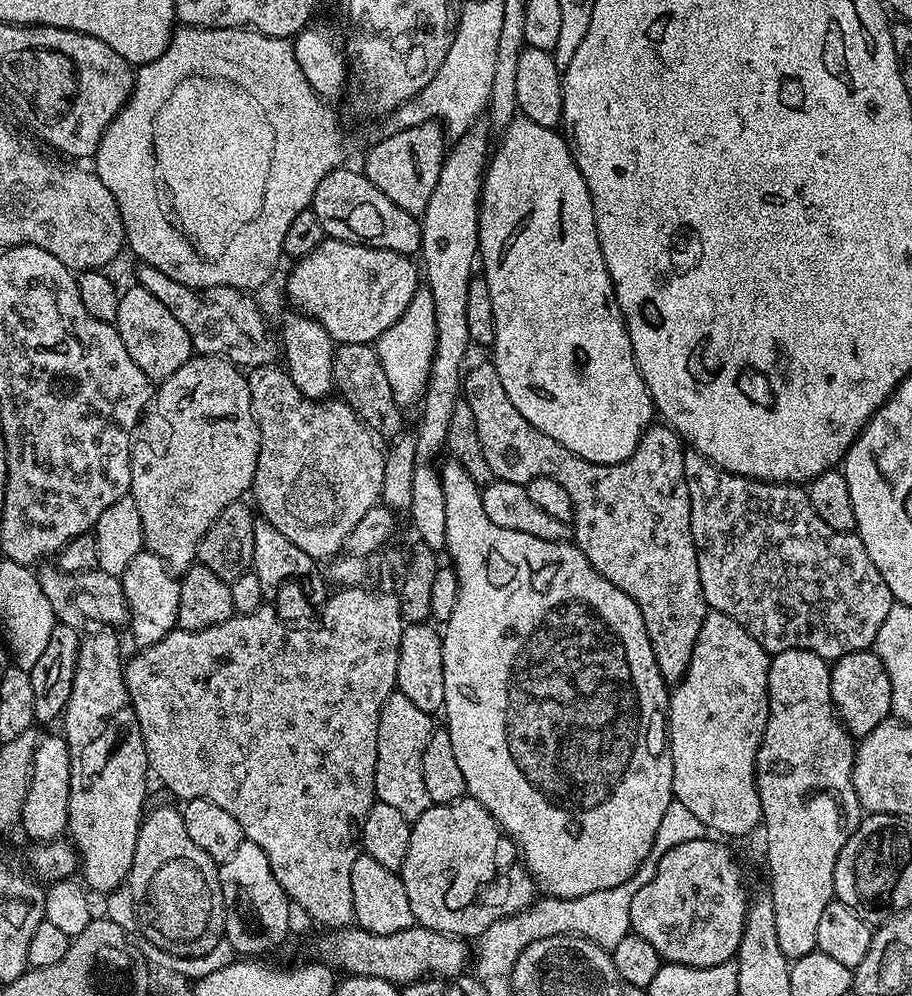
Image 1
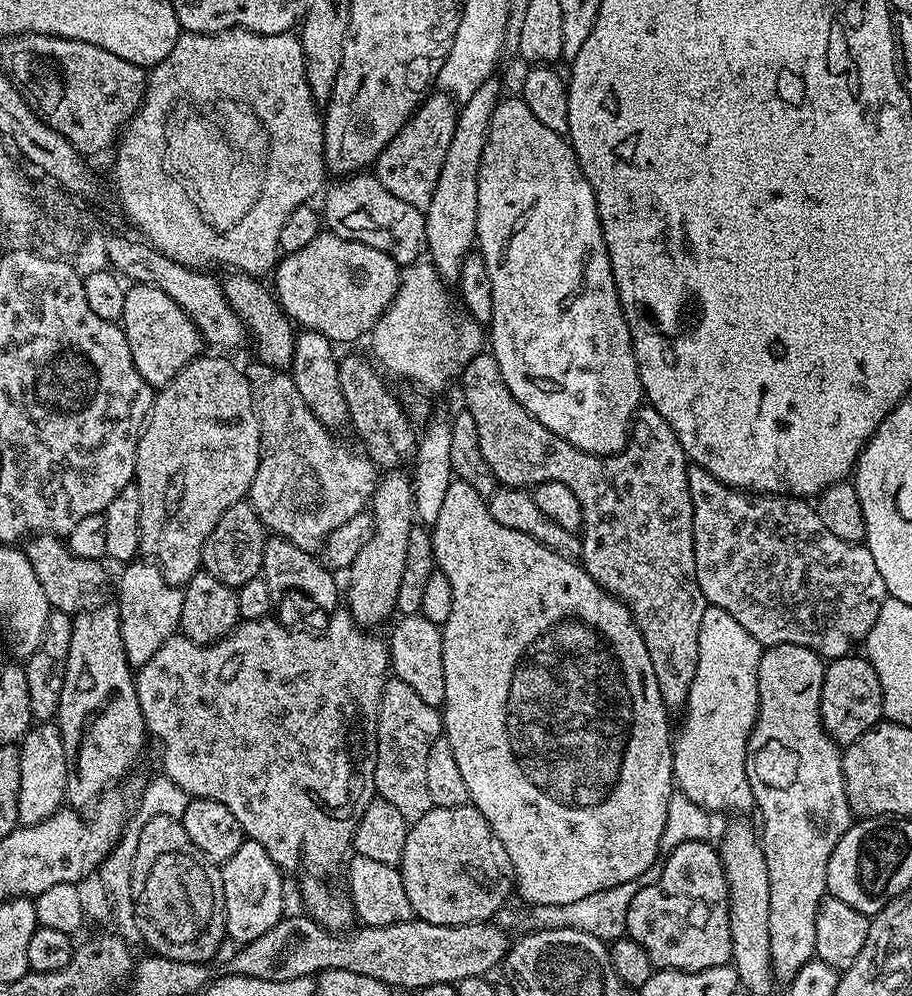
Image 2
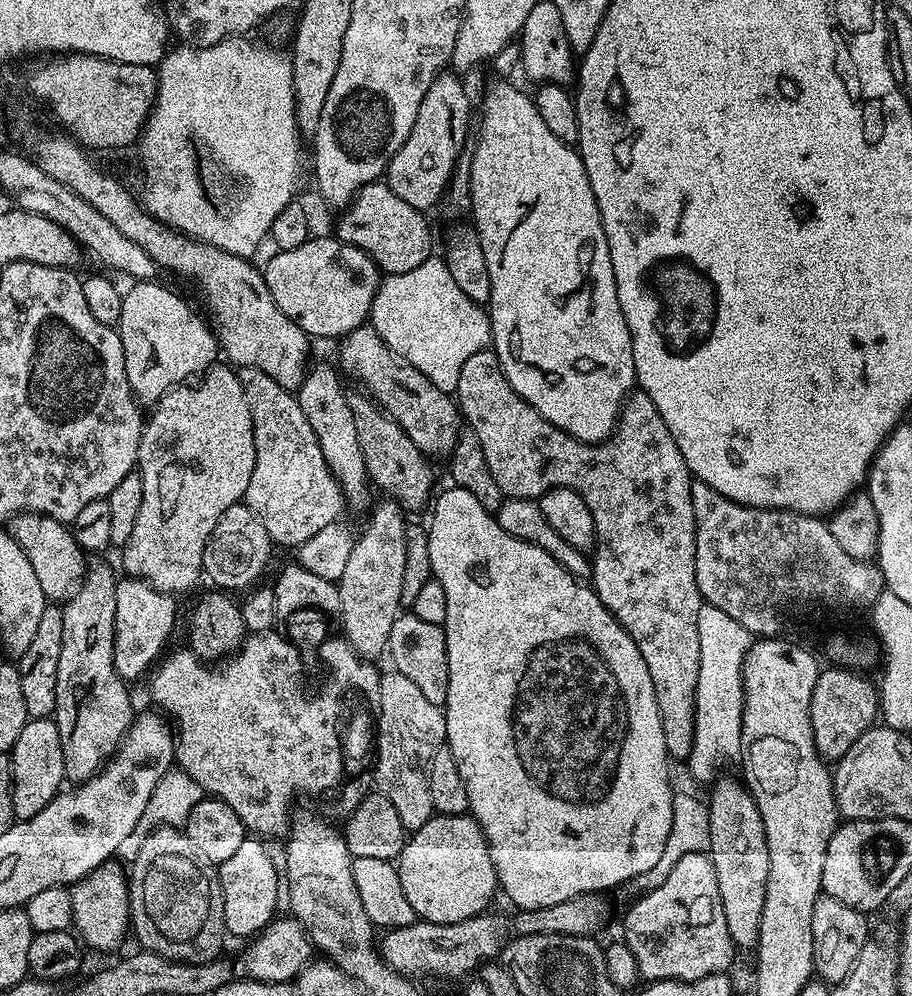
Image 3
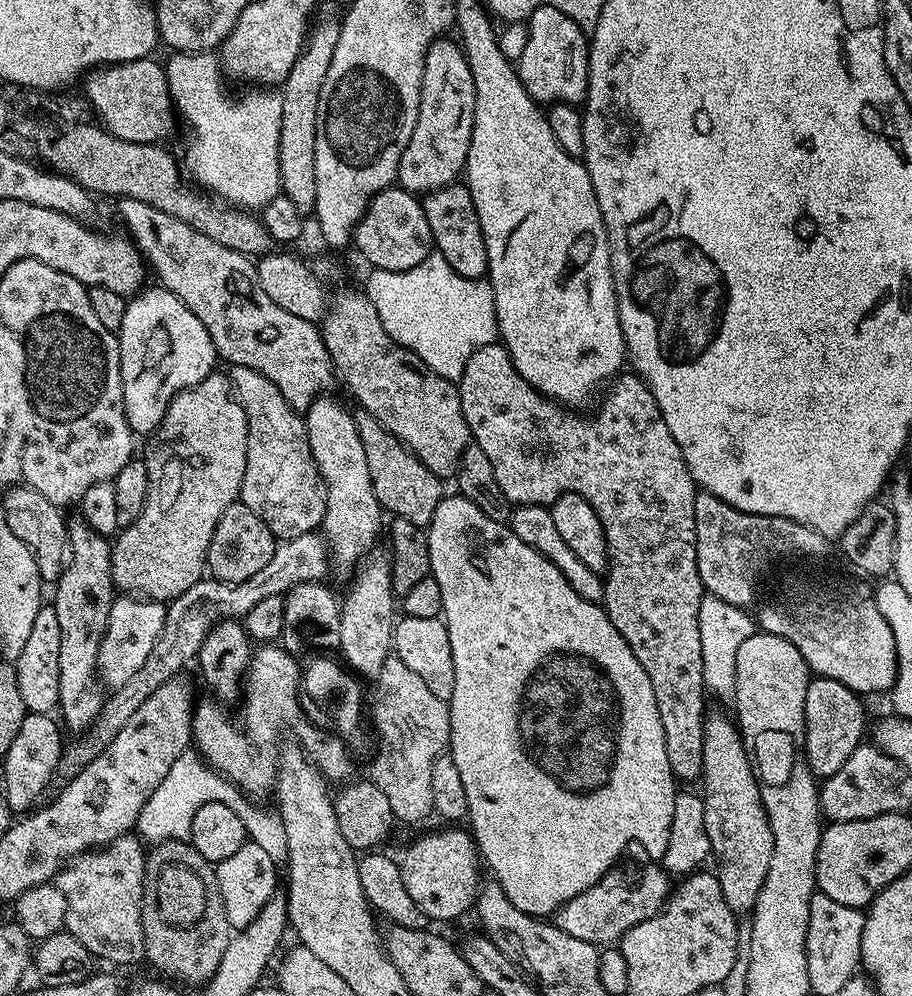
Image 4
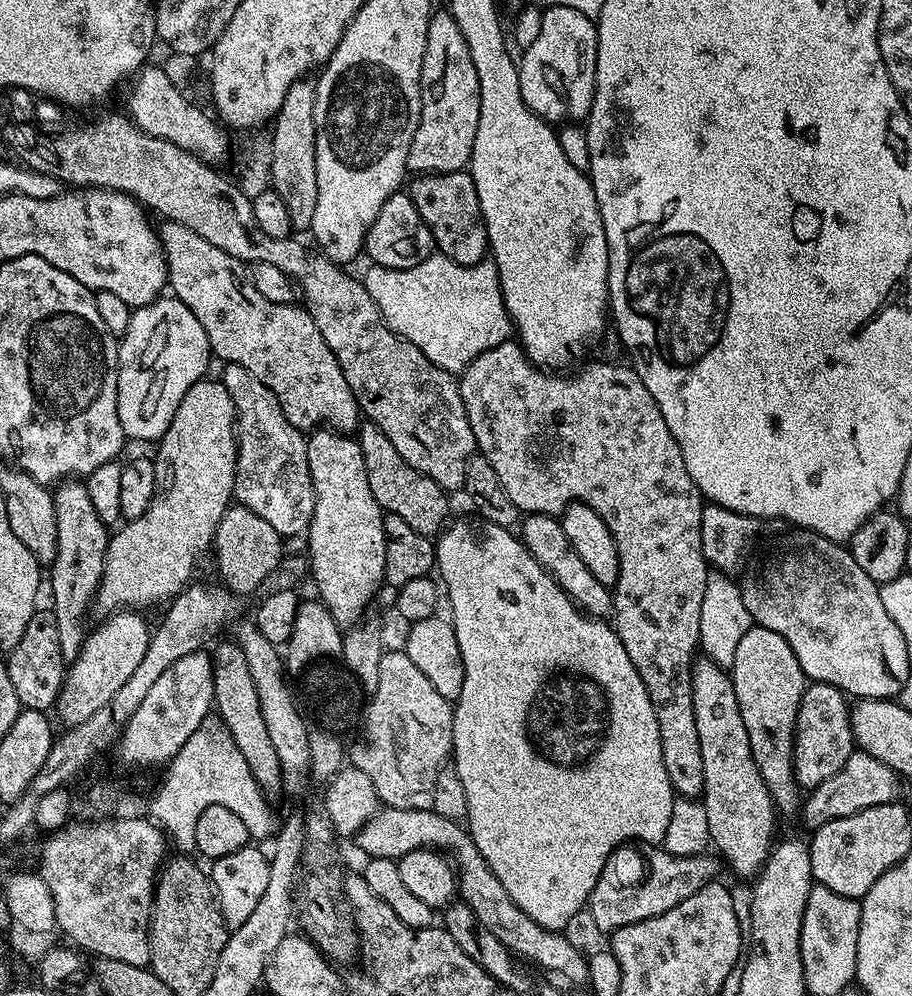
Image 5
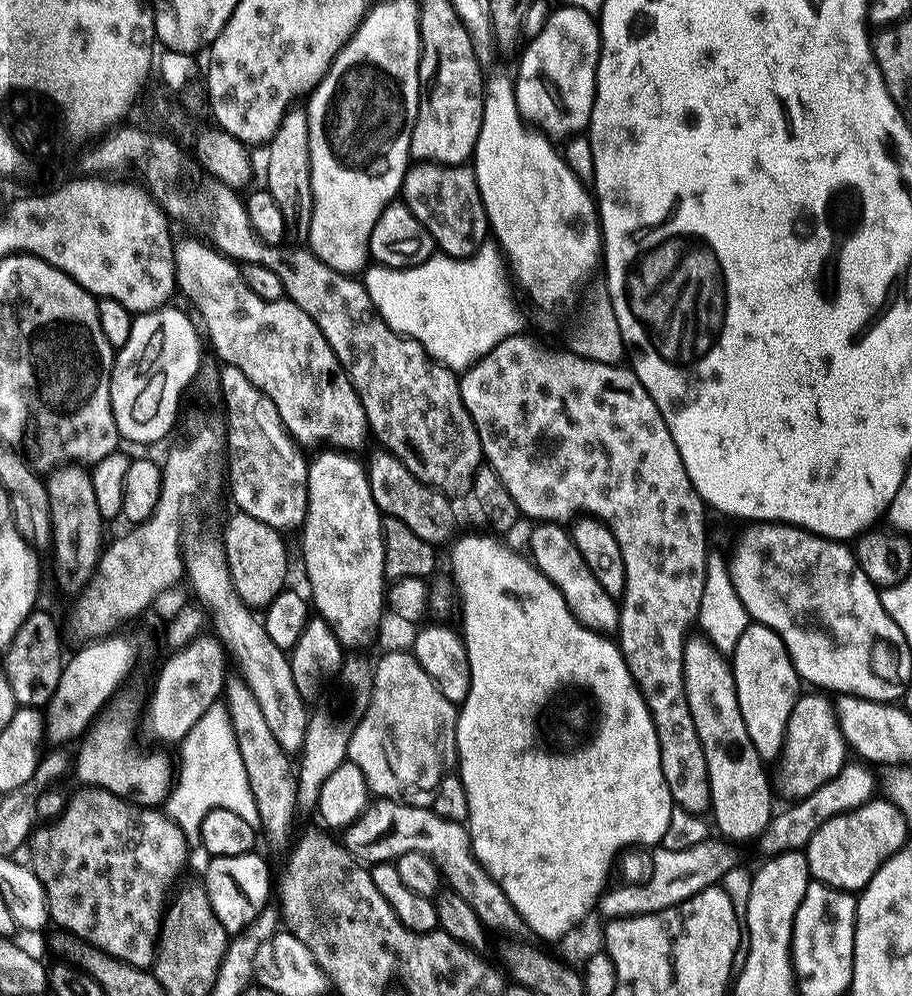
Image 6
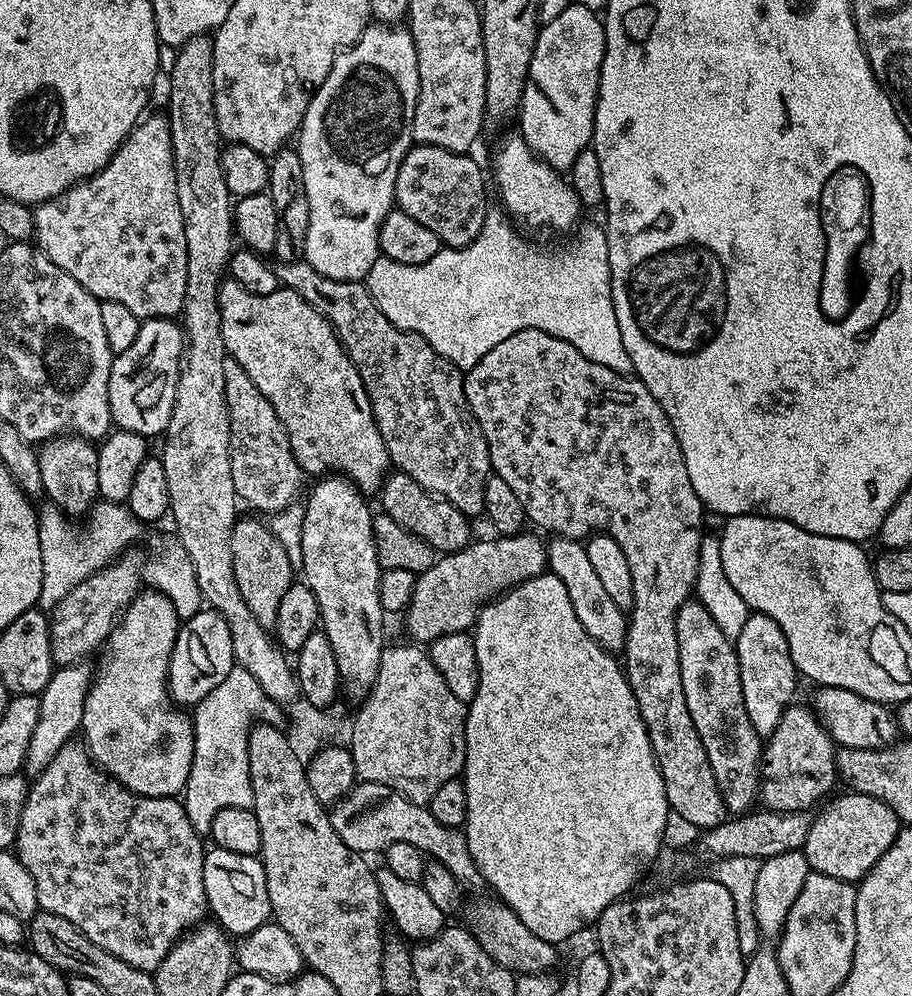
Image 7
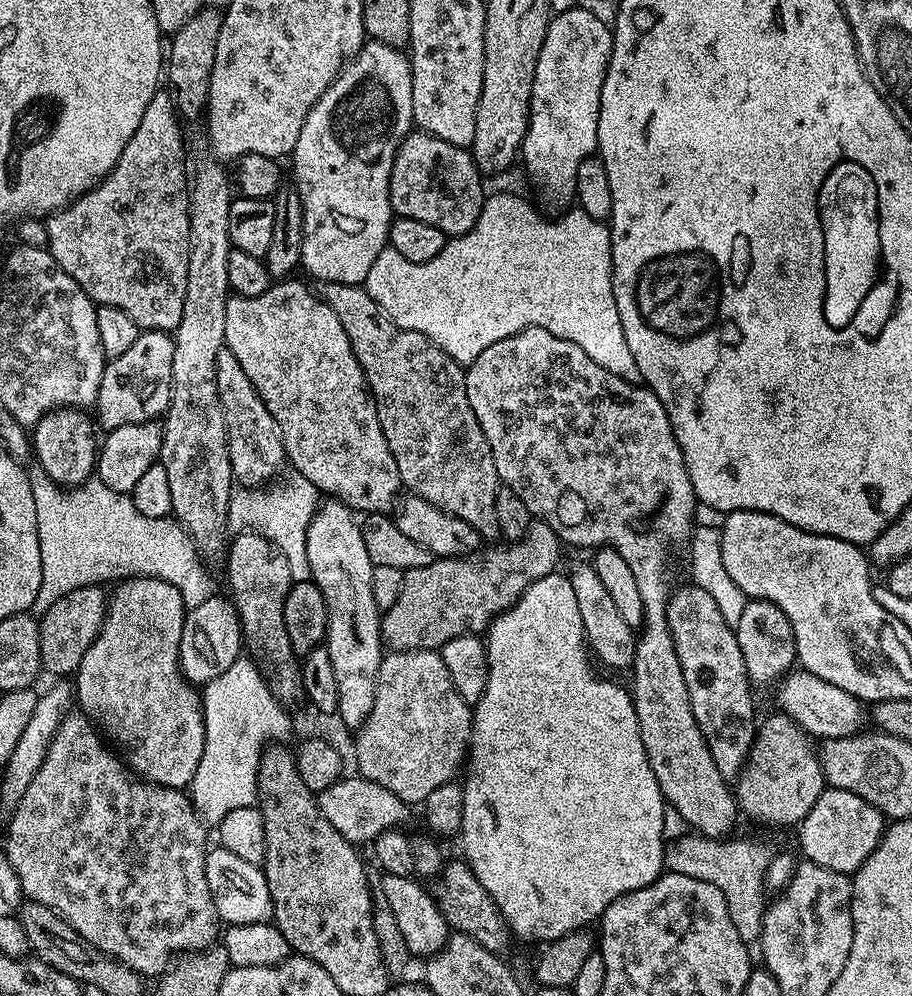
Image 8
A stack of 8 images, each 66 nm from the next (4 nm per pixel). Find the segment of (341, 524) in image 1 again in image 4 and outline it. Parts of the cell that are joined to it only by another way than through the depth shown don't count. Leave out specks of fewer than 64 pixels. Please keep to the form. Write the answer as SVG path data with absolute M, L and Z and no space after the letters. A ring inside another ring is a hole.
M231 365L232 390L236 400L246 410L248 437L246 438L246 474L242 474L242 490L239 503L250 506L262 522L281 541L298 538L307 532L315 532L324 523L326 514L326 486L318 466L314 462L314 454L310 454L310 442L306 434L306 426L301 413L295 412L282 398L282 390L270 382L258 370L250 370L250 366Z

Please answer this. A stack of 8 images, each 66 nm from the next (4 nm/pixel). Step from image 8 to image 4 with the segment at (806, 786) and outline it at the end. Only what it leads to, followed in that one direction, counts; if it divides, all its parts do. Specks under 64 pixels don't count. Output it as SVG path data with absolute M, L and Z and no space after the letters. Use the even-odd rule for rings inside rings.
M816 676L809 679L808 689L806 690L806 714L804 715L804 753L809 766L812 768L813 776L827 778L838 770L842 770L846 758L850 758L850 754L854 754L854 750L865 739L864 704L860 700L863 699L858 693L844 686L842 682L836 682L834 678Z

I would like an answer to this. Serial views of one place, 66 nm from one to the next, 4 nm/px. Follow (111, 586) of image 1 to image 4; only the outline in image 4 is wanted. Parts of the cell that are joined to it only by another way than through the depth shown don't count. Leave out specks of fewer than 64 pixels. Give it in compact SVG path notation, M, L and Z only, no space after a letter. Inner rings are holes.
M12 486L3 493L2 510L6 514L6 526L14 530L14 538L18 538L30 550L34 562L38 566L41 581L55 582L60 579L66 567L68 556L68 525L64 520L61 505L50 502L38 494L38 490L23 486Z

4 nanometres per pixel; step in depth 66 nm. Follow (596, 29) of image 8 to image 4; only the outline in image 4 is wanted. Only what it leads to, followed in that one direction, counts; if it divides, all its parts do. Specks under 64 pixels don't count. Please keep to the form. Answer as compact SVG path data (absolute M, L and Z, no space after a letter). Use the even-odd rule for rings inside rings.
M547 2L534 10L526 21L530 38L526 51L518 61L518 71L522 86L532 99L541 106L551 106L557 102L579 105L588 95L588 45L589 37L574 18L562 14Z

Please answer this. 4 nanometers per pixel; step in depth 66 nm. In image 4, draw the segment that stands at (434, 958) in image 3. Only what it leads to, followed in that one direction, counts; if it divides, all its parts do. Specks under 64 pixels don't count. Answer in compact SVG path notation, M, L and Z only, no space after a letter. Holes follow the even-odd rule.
M663 867L644 868L637 874L636 880L628 880L626 873L618 872L609 874L594 886L582 890L582 894L574 894L570 902L552 913L551 923L556 924L558 930L566 930L570 938L578 938L597 946L612 946L623 938L626 930L664 907L670 895L670 876Z

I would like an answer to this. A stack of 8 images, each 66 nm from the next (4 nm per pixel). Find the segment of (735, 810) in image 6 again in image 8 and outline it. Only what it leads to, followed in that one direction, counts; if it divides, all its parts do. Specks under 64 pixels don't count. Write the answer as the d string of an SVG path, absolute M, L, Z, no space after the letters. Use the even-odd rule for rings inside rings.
M685 583L685 588L677 587L668 603L668 625L674 638L674 650L678 650L678 662L682 662L682 678L686 678L686 690L690 694L690 710L694 710L694 718L698 722L698 730L702 730L702 738L706 738L706 746L710 746L710 754L714 758L714 766L722 778L732 782L739 777L752 753L752 743L756 737L758 719L756 720L756 704L752 701L753 685L748 683L746 658L742 658L742 646L738 646L738 638L733 625L722 618L714 598L706 594L698 585Z

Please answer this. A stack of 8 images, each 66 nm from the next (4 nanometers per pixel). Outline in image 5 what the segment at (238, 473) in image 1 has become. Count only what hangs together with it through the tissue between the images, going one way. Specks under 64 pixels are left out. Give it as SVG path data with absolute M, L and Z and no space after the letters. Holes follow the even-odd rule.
M201 378L186 390L166 434L158 441L160 449L154 453L156 493L146 514L121 523L111 533L95 611L144 610L147 604L167 601L183 592L196 568L196 548L209 551L218 522L233 503L236 411L226 386L219 379L208 379Z

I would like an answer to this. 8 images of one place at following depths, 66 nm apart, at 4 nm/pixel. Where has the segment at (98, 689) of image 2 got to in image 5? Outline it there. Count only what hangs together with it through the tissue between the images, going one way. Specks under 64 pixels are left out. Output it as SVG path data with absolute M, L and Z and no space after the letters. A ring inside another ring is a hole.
M69 478L67 480L61 480L59 484L55 485L52 492L52 501L54 502L54 518L56 519L56 525L58 526L58 546L56 547L56 558L50 565L50 571L52 571L52 600L53 604L50 604L51 611L56 613L56 621L58 622L58 642L62 642L62 654L65 661L71 662L79 655L81 648L84 645L86 639L86 631L84 632L84 623L88 620L88 608L90 612L90 605L95 601L96 591L100 585L100 579L102 578L102 570L104 569L104 559L106 558L106 550L108 549L108 542L110 539L110 528L102 522L102 518L98 518L98 510L94 510L94 502L90 500L90 490L87 483L80 478Z

